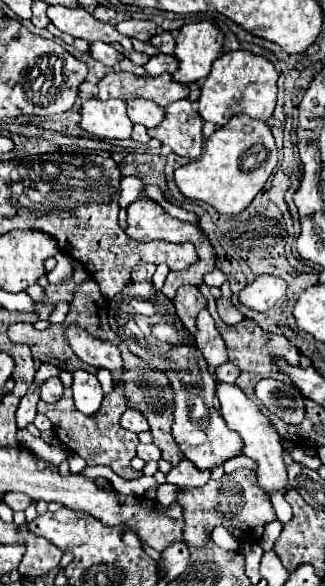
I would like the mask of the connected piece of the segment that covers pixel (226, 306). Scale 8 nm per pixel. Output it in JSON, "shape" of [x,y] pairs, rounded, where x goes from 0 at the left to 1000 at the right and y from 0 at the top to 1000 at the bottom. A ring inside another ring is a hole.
{"shape":[[[689,483],[689,486],[677,490],[677,497],[683,497],[683,507],[671,510],[671,538],[677,538],[677,544],[683,544],[695,555],[726,555],[726,551],[745,548],[751,541],[720,527],[720,520],[714,520],[714,514],[708,514],[708,490],[702,490],[702,483]]]}

